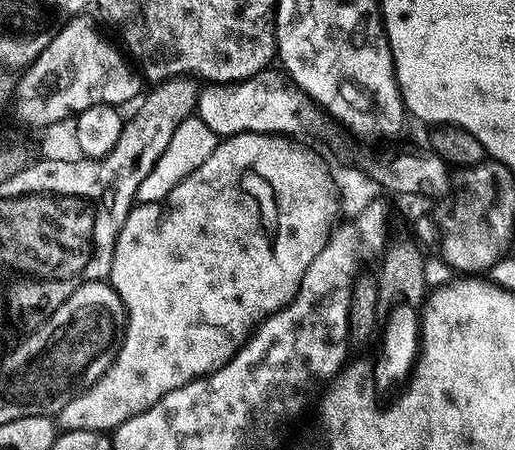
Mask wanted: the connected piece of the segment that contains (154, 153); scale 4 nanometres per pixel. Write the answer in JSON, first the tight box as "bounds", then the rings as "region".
{"bounds":[106,76,199,179],"region":[[[170,76],[165,81],[156,83],[152,89],[149,95],[144,95],[146,98],[135,114],[124,121],[117,142],[106,154],[109,162],[113,162],[113,170],[117,170],[117,158],[121,158],[121,154],[137,154],[137,174],[141,174],[141,179],[151,172],[155,161],[159,160],[159,156],[171,142],[171,136],[174,135],[178,124],[194,113],[197,107],[199,82],[193,76]]]}

